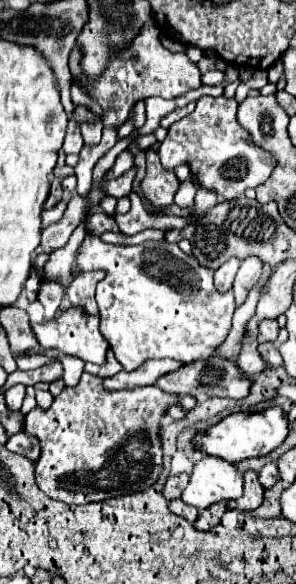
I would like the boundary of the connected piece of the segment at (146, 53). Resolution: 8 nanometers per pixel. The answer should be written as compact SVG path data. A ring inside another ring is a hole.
M154 21L146 23L140 31L140 35L134 39L134 43L122 53L116 55L114 59L110 59L106 71L102 73L102 77L96 83L86 81L82 67L80 67L80 49L74 47L70 53L70 73L74 77L80 79L80 83L86 87L86 91L100 103L100 107L104 109L104 133L102 133L102 141L98 147L88 147L84 145L80 151L80 161L76 165L76 177L78 177L78 195L86 195L92 189L92 169L96 165L96 161L100 157L104 157L118 141L118 129L126 123L132 105L136 101L148 99L148 97L162 97L162 99L176 99L192 89L202 87L202 73L198 69L196 63L192 63L188 59L186 53L170 53L158 39L158 27Z

